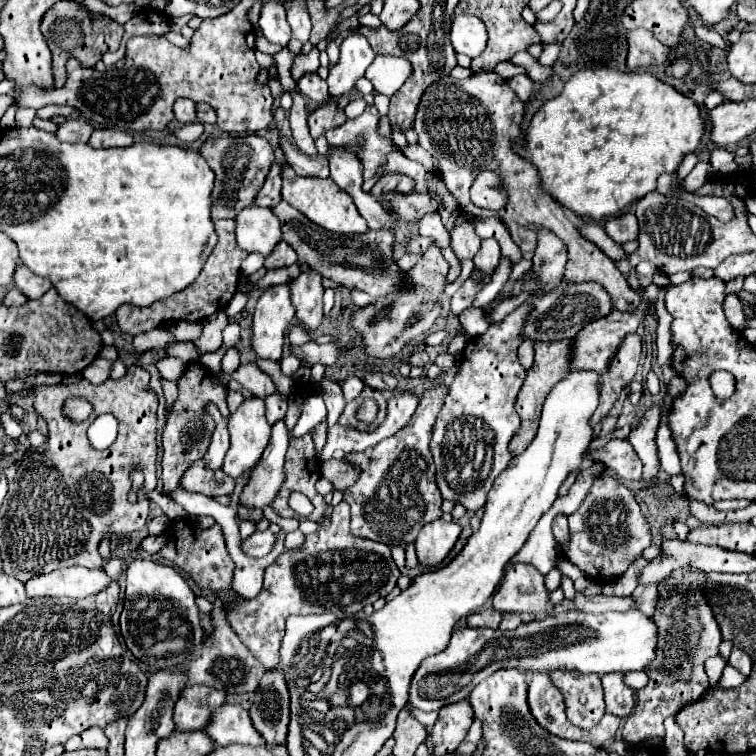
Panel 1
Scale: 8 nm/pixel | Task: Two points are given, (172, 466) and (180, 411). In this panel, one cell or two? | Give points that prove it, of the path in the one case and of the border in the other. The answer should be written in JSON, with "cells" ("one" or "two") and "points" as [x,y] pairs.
{"cells":"one","points":[[174,439]]}

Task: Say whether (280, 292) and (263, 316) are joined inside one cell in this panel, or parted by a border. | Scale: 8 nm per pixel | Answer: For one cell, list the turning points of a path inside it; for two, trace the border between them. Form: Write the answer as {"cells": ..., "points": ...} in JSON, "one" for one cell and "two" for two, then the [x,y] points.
{"cells":"one","points":[[273,305]]}

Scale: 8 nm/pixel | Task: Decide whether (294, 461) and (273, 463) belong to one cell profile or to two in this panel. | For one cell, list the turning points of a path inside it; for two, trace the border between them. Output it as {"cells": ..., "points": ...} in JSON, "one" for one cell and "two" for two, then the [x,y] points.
{"cells":"two","points":[[271,507],[273,500],[275,500],[276,495],[279,495],[279,492],[281,491],[281,486],[284,484],[284,463],[290,437]]}

